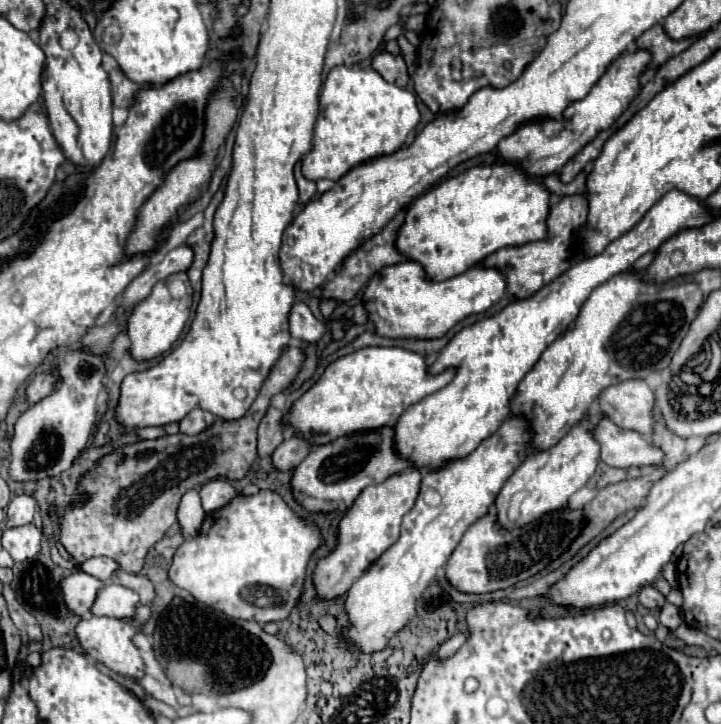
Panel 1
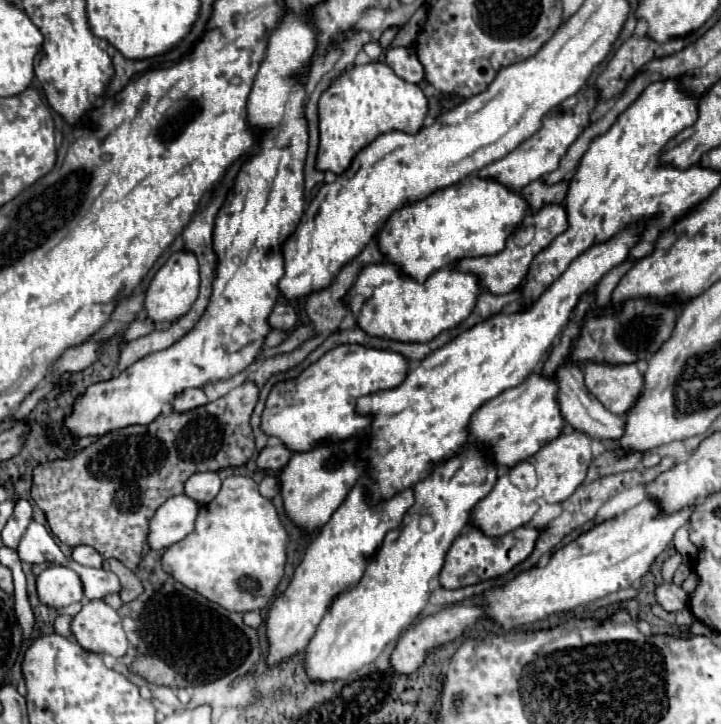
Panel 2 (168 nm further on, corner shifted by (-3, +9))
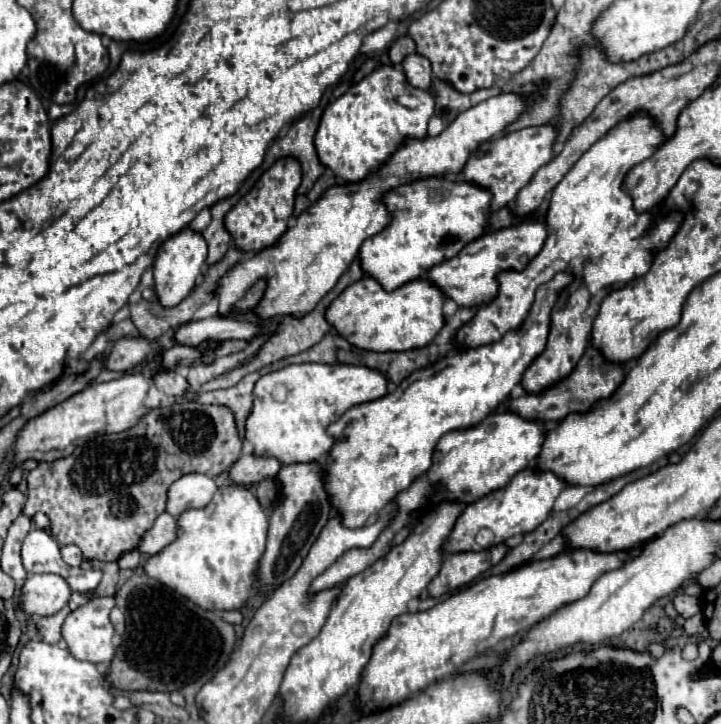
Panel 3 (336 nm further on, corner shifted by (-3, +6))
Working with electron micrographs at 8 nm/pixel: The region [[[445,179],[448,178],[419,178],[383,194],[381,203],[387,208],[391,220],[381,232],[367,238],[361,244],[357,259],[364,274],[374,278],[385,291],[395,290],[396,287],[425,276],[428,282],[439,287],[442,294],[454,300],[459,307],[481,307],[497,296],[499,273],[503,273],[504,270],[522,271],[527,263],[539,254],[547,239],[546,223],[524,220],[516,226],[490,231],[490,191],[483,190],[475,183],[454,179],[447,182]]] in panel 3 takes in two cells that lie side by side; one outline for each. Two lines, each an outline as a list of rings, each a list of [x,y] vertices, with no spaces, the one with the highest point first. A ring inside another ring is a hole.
[[[445,176],[419,178],[411,180],[397,188],[391,189],[383,194],[381,203],[387,208],[391,215],[388,226],[381,232],[367,238],[359,247],[357,259],[361,270],[367,276],[374,278],[385,291],[395,290],[407,282],[424,277],[429,269],[441,264],[459,253],[466,245],[476,241],[489,230],[490,219],[490,191],[483,190],[475,183],[463,181],[447,182]]]
[[[521,221],[516,226],[500,230],[488,230],[486,234],[470,245],[464,246],[454,258],[433,266],[426,273],[426,280],[442,290],[446,298],[451,298],[459,307],[481,307],[488,304],[498,294],[499,273],[504,270],[522,271],[532,258],[542,250],[547,239],[547,228],[544,222]]]

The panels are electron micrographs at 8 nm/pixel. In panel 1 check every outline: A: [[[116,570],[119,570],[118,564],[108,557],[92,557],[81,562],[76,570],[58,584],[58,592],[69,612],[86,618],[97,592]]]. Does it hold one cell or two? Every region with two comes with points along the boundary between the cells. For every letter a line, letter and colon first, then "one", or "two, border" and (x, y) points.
A: two, border (78, 567), (81, 571), (85, 571), (105, 582)

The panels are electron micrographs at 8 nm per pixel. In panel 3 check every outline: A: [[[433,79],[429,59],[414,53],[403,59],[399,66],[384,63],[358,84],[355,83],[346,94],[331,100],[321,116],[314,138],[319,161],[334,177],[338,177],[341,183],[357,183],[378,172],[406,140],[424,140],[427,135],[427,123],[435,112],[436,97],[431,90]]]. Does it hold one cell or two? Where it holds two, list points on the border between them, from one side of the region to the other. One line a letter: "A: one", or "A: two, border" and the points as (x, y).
A: two, border (399, 65), (406, 79), (412, 85), (430, 90)

